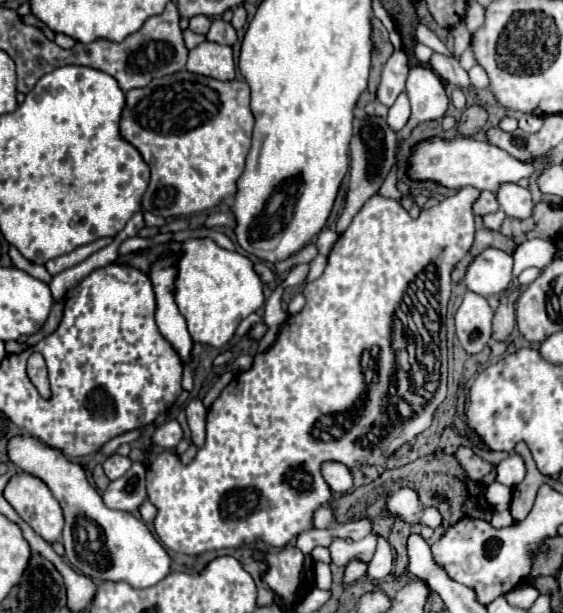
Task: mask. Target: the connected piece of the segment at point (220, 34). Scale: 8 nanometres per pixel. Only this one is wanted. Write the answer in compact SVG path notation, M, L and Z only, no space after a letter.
M215 18L211 24L211 30L207 32L207 40L217 42L217 44L227 44L233 46L237 40L237 32L229 22L223 22L221 18Z

